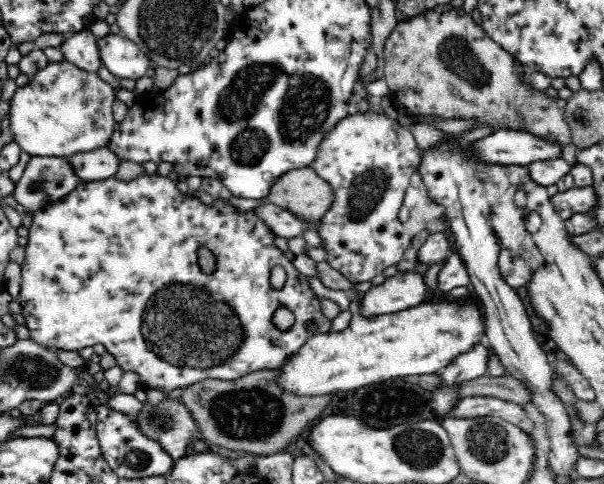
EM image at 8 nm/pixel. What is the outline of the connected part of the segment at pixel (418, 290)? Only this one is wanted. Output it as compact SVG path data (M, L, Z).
M398 271L395 276L380 278L364 293L360 314L366 318L397 313L418 306L429 299L425 275L412 271Z

